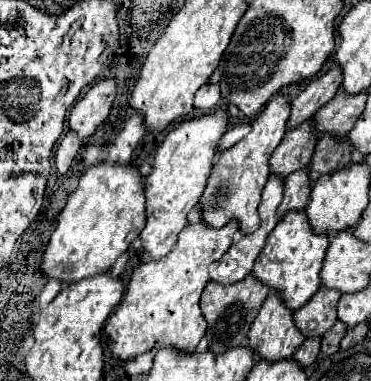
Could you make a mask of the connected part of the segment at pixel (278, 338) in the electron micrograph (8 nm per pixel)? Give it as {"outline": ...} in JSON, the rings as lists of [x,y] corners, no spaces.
{"outline":[[[271,293],[263,307],[259,309],[257,319],[253,321],[251,329],[249,329],[249,345],[267,361],[277,361],[277,359],[289,359],[293,357],[293,353],[301,347],[301,343],[305,341],[305,335],[297,329],[295,321],[293,321],[293,311],[283,303],[283,297],[279,297],[279,293]]]}

